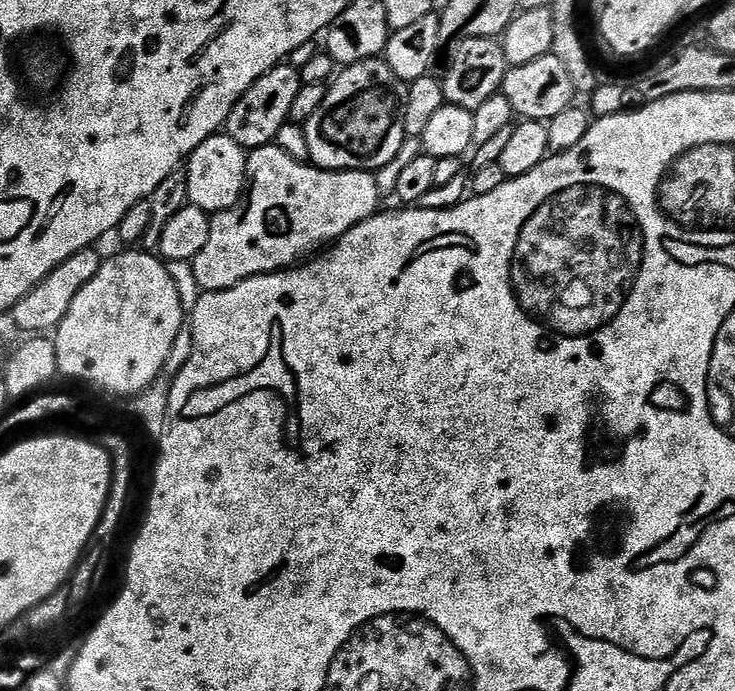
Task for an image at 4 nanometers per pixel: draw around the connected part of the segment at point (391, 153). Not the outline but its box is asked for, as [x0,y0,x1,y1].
[306,59,408,174]

